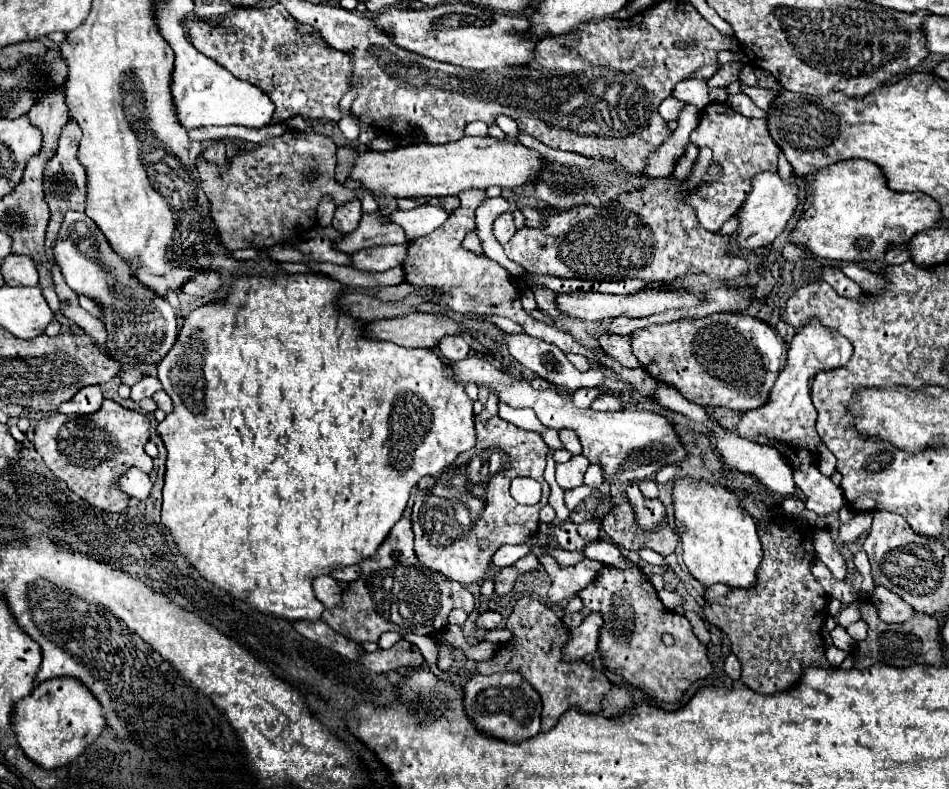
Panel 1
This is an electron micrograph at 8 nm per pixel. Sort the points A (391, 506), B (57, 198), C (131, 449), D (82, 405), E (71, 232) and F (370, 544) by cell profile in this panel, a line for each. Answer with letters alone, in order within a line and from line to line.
A F
B
C
D
E

